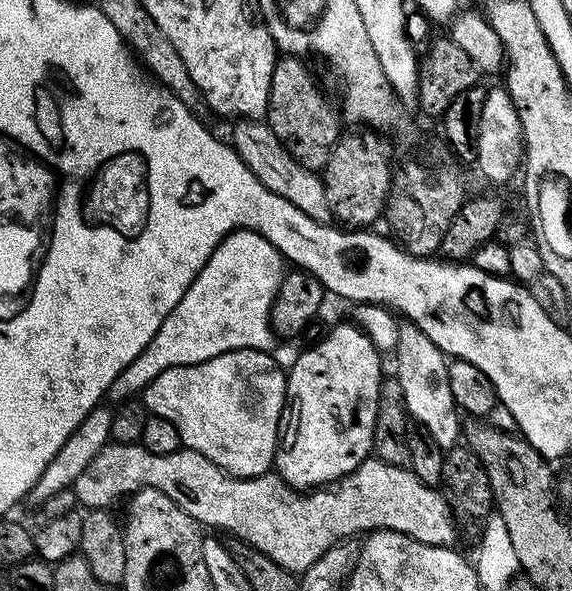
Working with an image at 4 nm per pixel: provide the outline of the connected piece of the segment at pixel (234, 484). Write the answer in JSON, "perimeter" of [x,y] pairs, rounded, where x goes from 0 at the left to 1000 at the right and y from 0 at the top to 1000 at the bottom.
{"perimeter":[[[196,746],[159,777],[150,794],[131,810],[126,826],[135,853],[159,863],[191,860],[196,854],[192,851],[205,841],[224,841],[250,826],[269,826],[297,841],[344,887],[358,893],[378,892],[416,909],[414,914],[439,922],[512,973],[530,973],[565,936],[573,934],[589,919],[614,914],[633,900],[638,904],[663,897],[694,898],[713,905],[724,915],[738,915],[764,929],[790,922],[781,919],[795,915],[801,892],[794,883],[790,863],[783,860],[783,851],[776,844],[774,829],[740,819],[712,788],[691,790],[685,783],[670,783],[657,775],[638,777],[626,794],[601,805],[586,824],[528,836],[516,826],[507,826],[497,810],[481,800],[442,807],[406,805],[374,787],[364,773],[355,773],[344,761],[316,756],[297,768],[269,768],[255,761],[247,750]]]}

